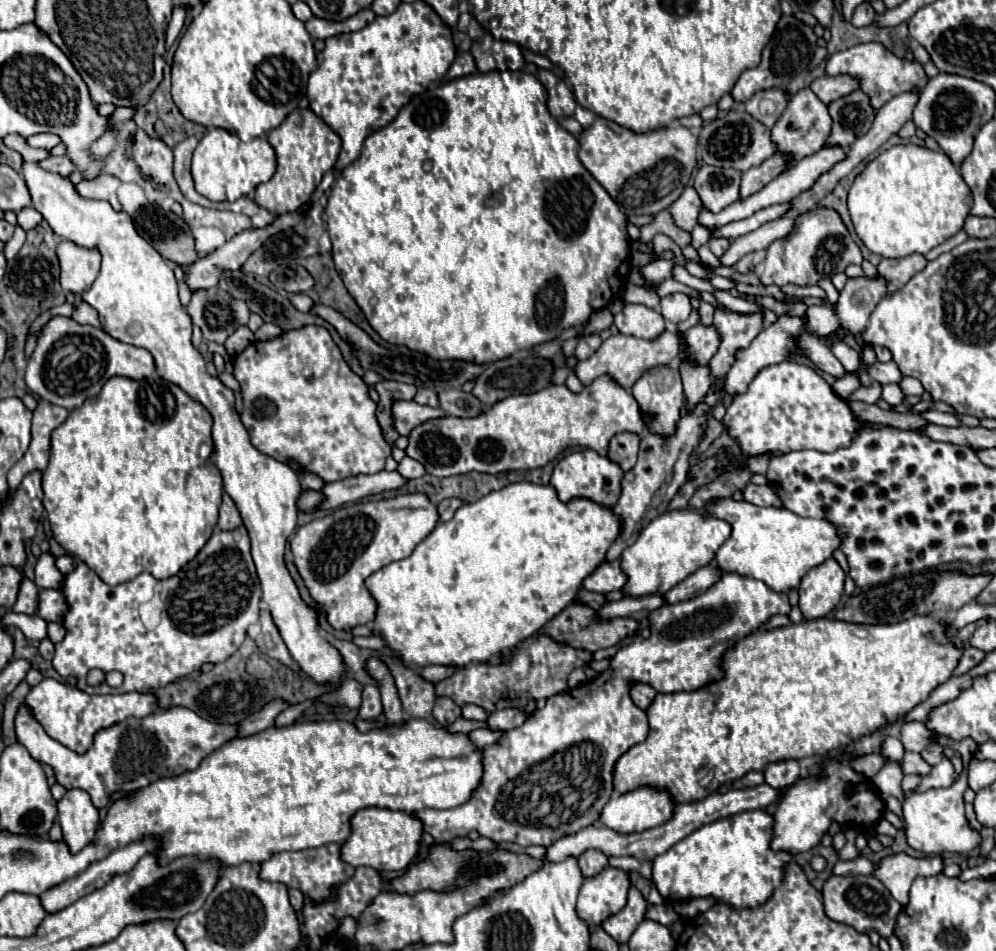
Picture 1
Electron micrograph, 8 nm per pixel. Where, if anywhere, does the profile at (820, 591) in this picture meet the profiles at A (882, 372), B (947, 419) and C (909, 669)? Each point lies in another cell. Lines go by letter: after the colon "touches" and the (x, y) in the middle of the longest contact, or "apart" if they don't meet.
A: apart
B: apart
C: touches (817, 617)

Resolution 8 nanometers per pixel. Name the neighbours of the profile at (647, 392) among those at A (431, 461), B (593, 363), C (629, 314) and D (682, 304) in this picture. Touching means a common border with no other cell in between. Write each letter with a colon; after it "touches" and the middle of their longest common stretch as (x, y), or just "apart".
A: touches (640, 409)
B: touches (648, 368)
C: apart
D: apart

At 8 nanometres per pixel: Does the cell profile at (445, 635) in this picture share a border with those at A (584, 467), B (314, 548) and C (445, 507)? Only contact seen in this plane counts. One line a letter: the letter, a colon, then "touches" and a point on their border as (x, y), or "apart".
A: touches (577, 497)
B: touches (387, 565)
C: touches (453, 515)

